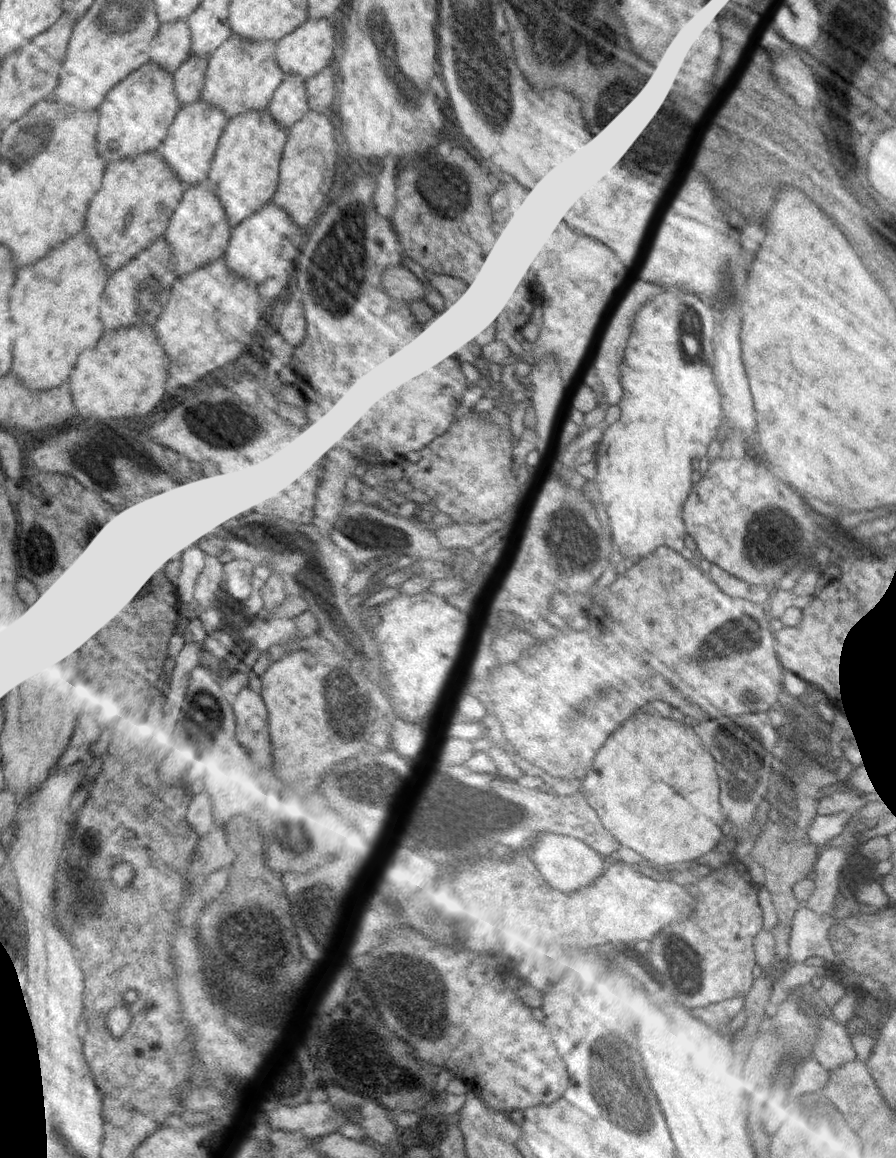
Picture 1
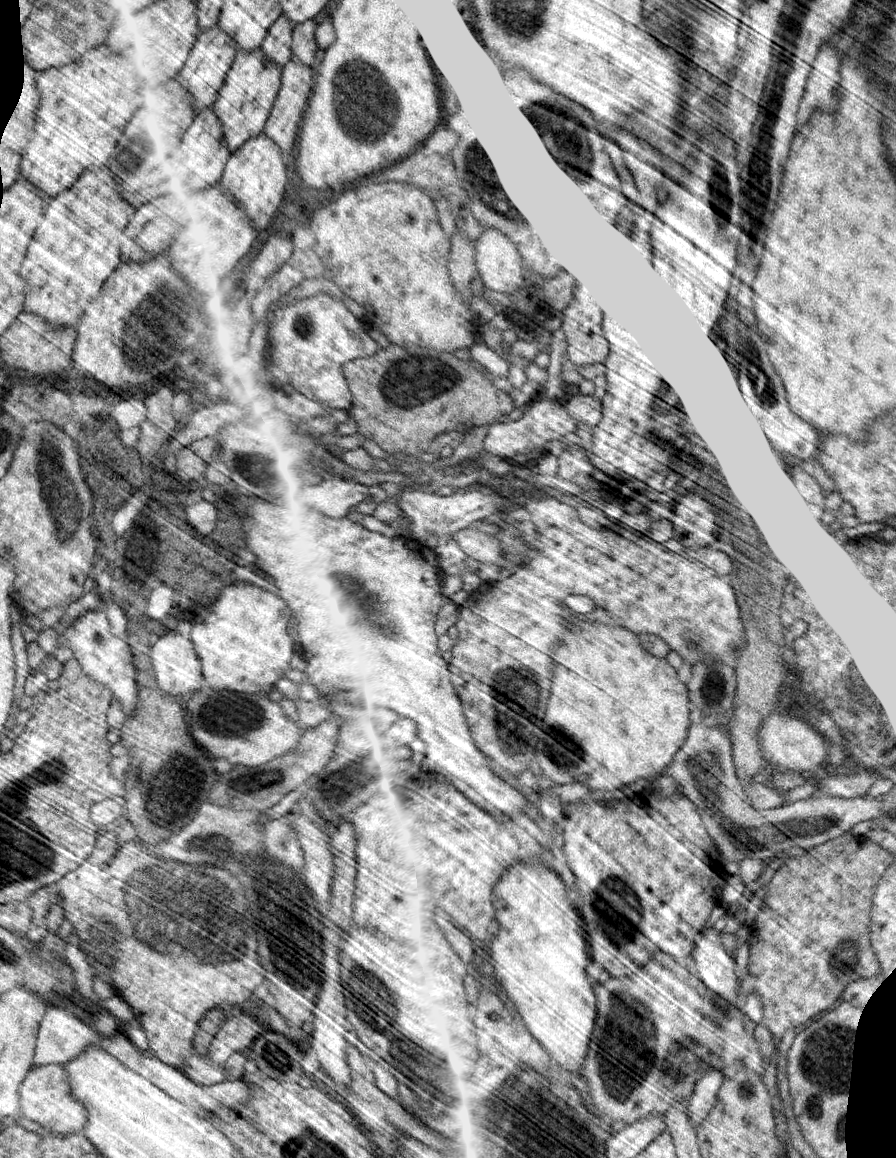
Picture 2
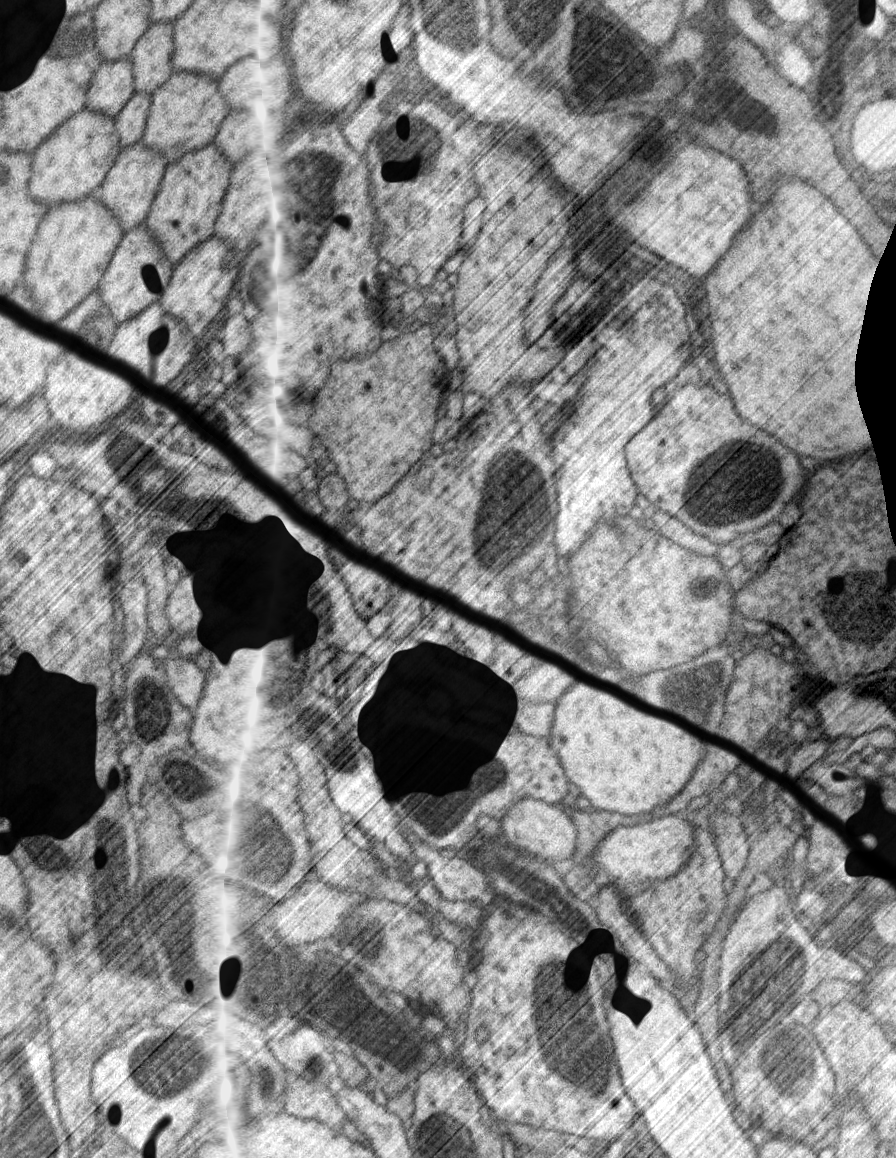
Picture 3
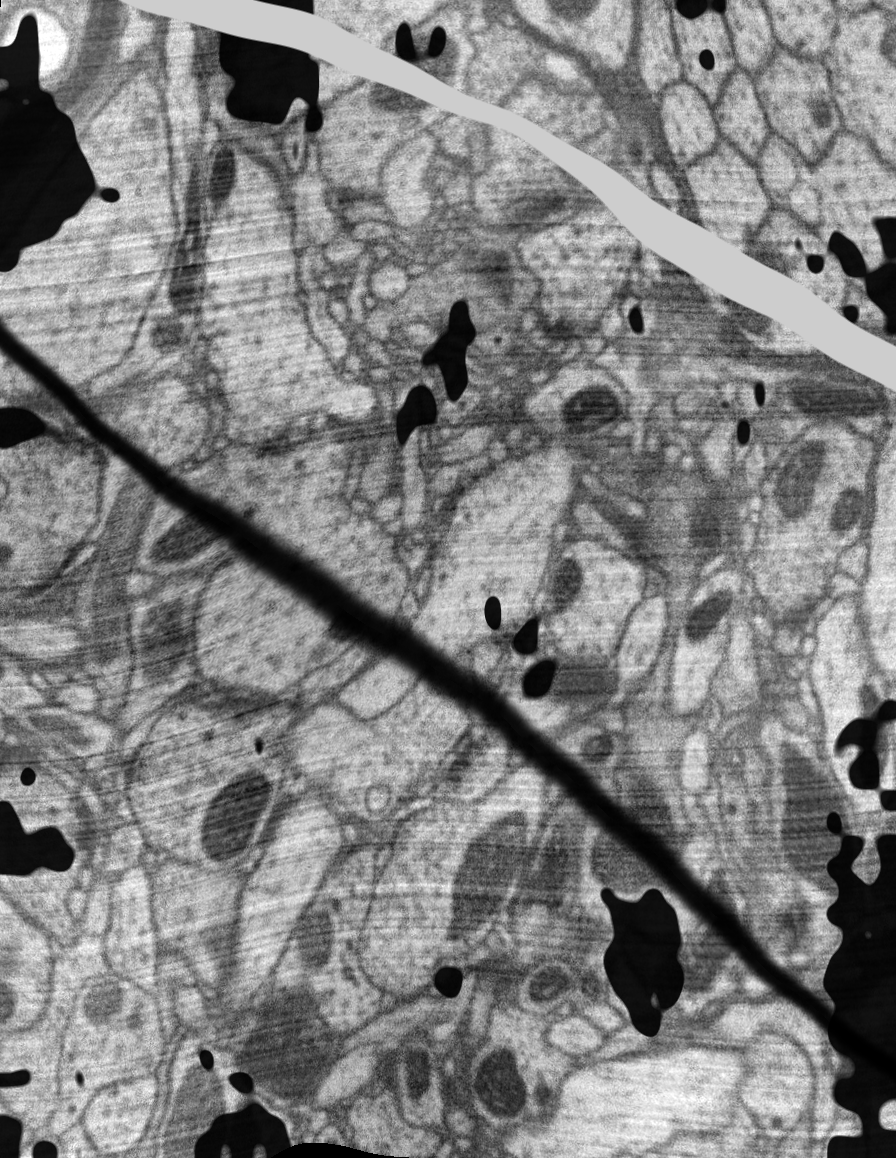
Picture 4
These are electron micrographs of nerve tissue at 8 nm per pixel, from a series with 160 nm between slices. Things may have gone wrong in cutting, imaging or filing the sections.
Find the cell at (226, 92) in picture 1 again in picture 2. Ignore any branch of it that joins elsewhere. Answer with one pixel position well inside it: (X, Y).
(249, 8)

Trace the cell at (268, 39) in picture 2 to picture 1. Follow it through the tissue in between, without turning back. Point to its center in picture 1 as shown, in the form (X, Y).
(291, 102)

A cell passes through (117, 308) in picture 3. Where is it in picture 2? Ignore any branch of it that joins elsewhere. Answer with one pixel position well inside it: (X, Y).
(204, 155)

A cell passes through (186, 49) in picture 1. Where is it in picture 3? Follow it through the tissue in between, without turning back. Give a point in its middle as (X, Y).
(112, 87)

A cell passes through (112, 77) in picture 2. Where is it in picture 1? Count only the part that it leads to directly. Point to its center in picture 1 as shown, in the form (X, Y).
(37, 205)

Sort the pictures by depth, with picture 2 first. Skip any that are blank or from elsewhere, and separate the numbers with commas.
2, 4, 1, 3

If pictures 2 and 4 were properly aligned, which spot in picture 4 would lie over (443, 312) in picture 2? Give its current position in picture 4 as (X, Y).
(473, 206)

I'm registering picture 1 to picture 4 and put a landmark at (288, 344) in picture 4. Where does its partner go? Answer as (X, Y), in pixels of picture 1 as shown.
(626, 458)

